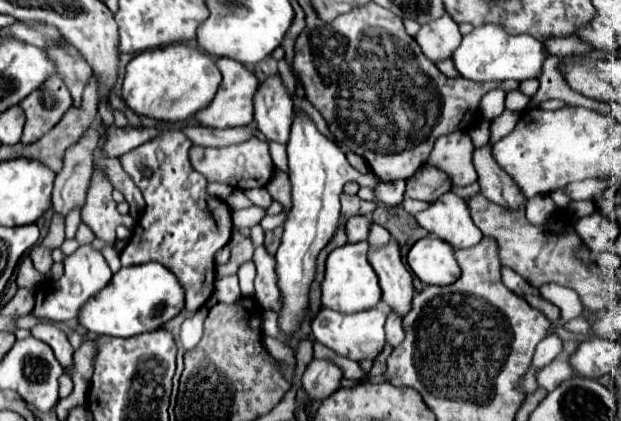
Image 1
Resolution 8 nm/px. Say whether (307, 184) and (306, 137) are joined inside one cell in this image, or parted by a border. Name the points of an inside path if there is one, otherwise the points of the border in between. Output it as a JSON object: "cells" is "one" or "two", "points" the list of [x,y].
{"cells":"one","points":[[316,160]]}

